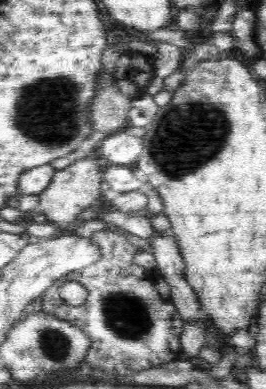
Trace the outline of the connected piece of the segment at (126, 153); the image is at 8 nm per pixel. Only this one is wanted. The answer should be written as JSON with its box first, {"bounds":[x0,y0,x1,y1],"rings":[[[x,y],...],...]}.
{"bounds":[93,129,144,167],"rings":[[[122,129],[104,138],[93,152],[113,164],[133,167],[144,152],[144,144],[141,138],[133,136],[129,130]]]}

